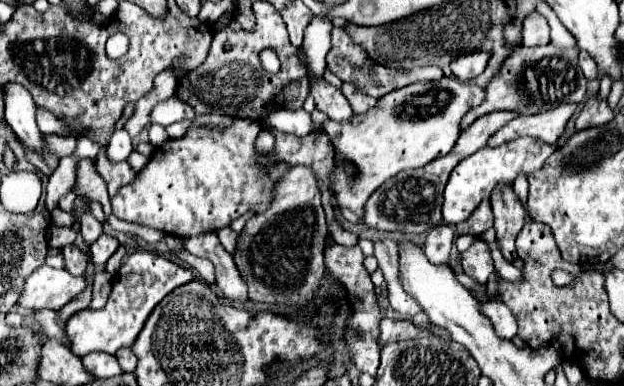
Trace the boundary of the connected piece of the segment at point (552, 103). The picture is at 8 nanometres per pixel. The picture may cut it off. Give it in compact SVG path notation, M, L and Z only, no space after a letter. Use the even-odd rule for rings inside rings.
M553 43L543 47L519 47L511 53L507 61L503 61L501 71L497 77L491 79L491 83L485 87L485 101L479 107L473 107L461 121L461 125L471 125L475 119L479 119L485 113L491 113L495 109L507 109L521 115L535 115L549 109L555 109L563 103L579 103L585 97L587 91L587 79L579 67L579 49L559 49ZM525 69L531 69L531 77L525 79Z

